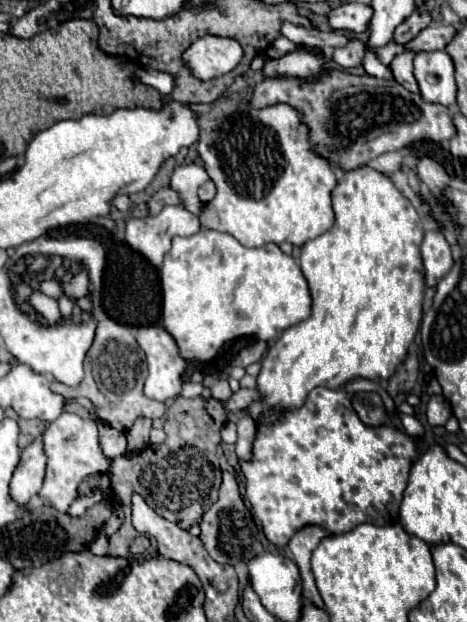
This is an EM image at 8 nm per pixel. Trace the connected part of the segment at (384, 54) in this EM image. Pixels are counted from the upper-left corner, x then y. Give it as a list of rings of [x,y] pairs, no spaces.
[[[393,41],[387,43],[385,47],[377,47],[377,49],[373,49],[373,53],[377,55],[377,59],[379,59],[383,65],[389,65],[391,59],[395,57],[395,53],[401,53],[401,51],[403,51],[403,45],[395,45]]]

